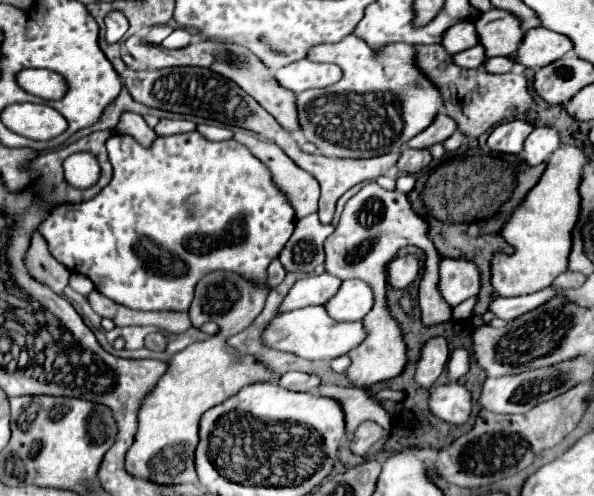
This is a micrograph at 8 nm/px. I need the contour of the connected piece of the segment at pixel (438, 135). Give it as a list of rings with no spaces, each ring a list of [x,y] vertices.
[[[438,112],[436,120],[432,120],[432,124],[424,132],[408,140],[408,148],[430,148],[432,144],[444,142],[448,136],[454,134],[454,130],[456,130],[456,122],[448,118],[444,112]]]

